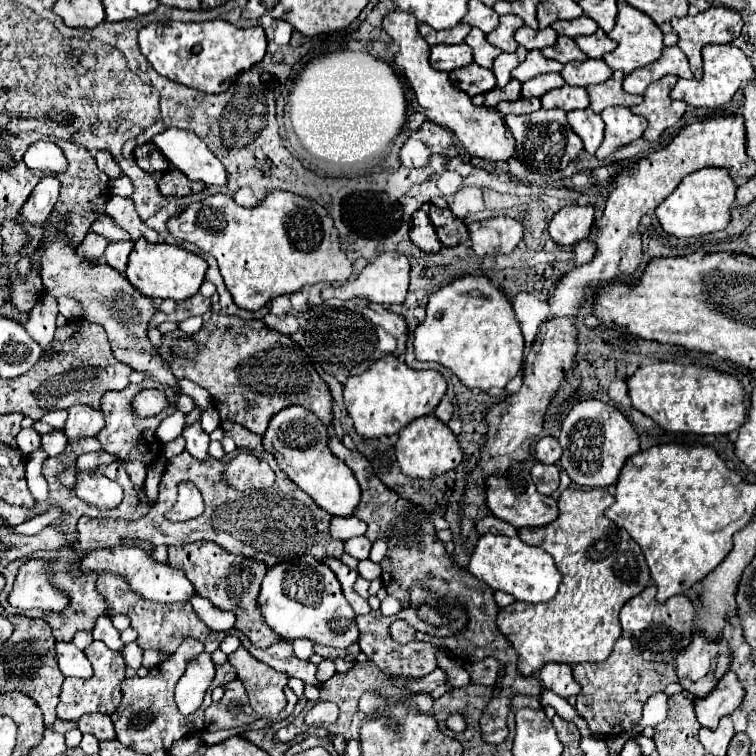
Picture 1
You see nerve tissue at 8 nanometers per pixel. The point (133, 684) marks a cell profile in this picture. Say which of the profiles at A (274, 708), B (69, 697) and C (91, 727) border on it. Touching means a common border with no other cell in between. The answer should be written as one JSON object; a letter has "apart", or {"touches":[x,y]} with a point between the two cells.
{"A":{"touches":[233,668]},"B":{"touches":[121,697]},"C":{"touches":[114,726]}}

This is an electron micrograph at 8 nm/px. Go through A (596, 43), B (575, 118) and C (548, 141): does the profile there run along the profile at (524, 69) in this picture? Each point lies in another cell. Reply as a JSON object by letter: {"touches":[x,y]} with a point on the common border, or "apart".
{"A":"apart","B":"apart","C":"apart"}

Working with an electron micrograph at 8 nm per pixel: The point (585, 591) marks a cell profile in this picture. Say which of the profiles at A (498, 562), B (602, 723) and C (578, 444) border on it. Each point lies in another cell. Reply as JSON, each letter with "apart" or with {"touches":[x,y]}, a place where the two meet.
{"A":{"touches":[554,563]},"B":{"touches":[600,661]},"C":{"touches":[592,487]}}

